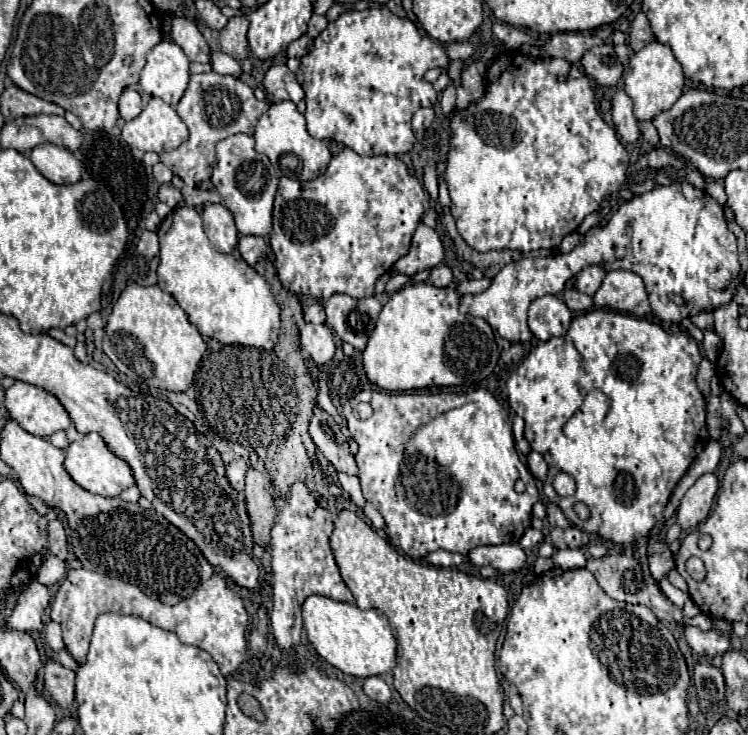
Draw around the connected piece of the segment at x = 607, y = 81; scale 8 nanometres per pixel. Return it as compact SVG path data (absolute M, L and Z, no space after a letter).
M609 43L585 51L579 65L587 77L603 87L613 87L623 75L623 65L619 63L613 45Z

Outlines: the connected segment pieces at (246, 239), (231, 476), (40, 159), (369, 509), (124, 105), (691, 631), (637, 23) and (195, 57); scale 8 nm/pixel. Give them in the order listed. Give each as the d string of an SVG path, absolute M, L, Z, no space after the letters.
M241 235L239 237L239 253L241 257L249 263L249 265L255 265L257 259L261 257L261 253L265 251L265 239L263 237L253 237L253 235Z
M237 459L233 463L229 463L225 467L225 477L229 481L229 485L237 491L237 493L243 493L245 488L245 471L249 469L247 461L245 459Z
M37 145L35 149L31 149L29 159L37 167L37 171L51 183L71 185L77 183L81 177L81 161L61 145Z
M367 503L367 505L365 505L363 513L371 519L371 525L373 525L375 529L379 529L379 531L383 531L383 529L385 529L385 519L381 517L381 513L379 513L371 503Z
M127 87L119 99L119 117L123 121L131 121L141 113L141 109L143 109L141 95L133 87Z
M687 625L685 627L685 637L687 637L687 643L691 645L693 653L699 655L699 657L711 659L713 655L723 655L725 651L731 649L729 633L721 633L717 629L701 631L697 627Z
M637 13L637 17L631 23L631 33L629 33L629 47L637 53L639 49L643 49L649 41L653 41L655 35L649 27L649 21L643 13Z
M173 17L173 29L171 29L173 41L185 51L189 61L197 63L211 63L211 49L203 35L199 33L197 25L191 23L185 17Z

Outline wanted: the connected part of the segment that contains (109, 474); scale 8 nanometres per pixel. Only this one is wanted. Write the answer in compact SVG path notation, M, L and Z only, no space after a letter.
M87 433L81 441L75 441L69 445L65 469L75 479L75 483L79 483L83 489L87 489L91 493L99 493L103 497L119 497L127 487L131 487L135 483L133 471L127 465L127 461L117 457L107 447L107 443L101 439L99 433Z

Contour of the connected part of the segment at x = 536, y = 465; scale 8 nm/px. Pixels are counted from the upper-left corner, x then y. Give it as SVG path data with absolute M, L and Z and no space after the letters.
M531 451L531 455L527 457L527 465L529 465L529 471L531 471L539 481L545 481L545 477L547 477L547 463L545 463L545 459L543 459L539 453Z

